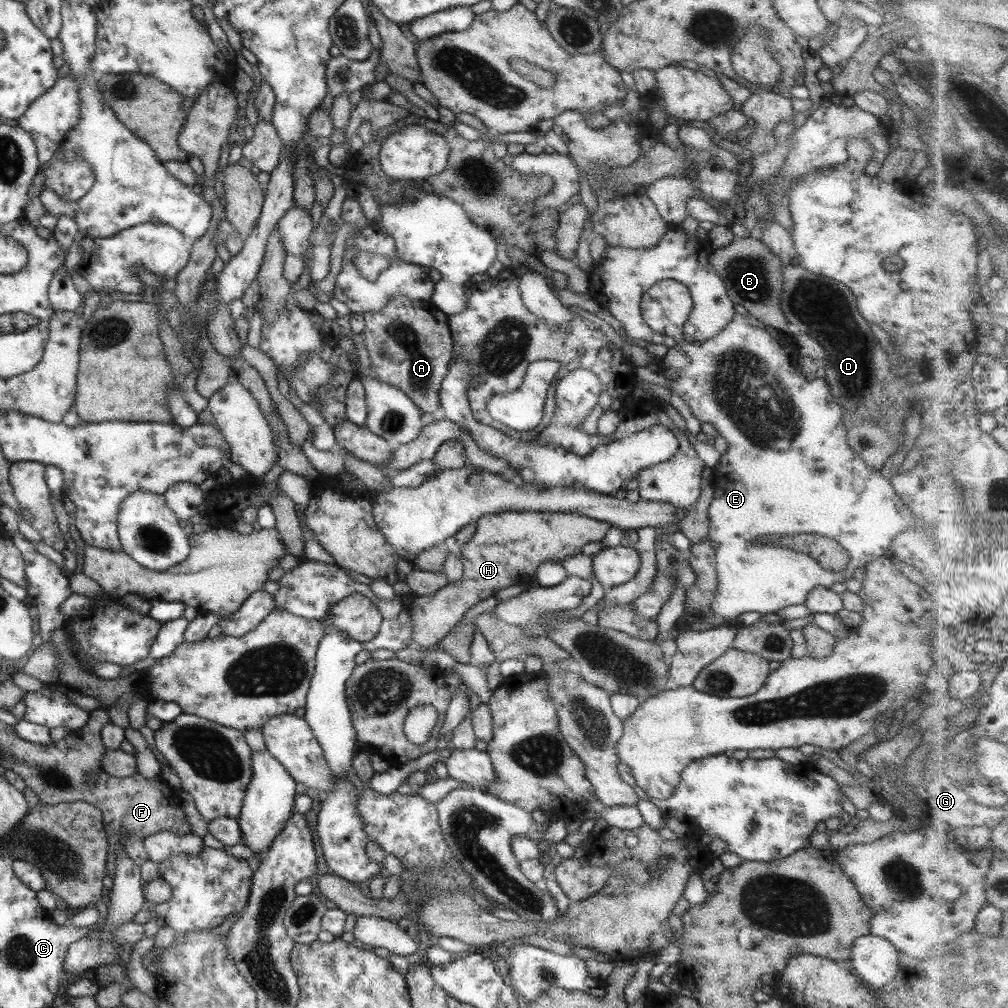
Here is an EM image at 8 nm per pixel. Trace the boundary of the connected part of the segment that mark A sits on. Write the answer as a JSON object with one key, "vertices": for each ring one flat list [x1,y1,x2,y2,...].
{"vertices":[[399,295,389,297,383,309,367,311,361,315,365,323,361,334,372,376,403,392,422,414,435,412,440,407,440,384,452,358,448,316,430,301,425,303]]}

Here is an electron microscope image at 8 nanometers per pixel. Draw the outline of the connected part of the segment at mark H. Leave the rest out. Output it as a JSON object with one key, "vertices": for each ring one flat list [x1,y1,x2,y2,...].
{"vertices":[[531,511,501,512,500,514,485,514,474,523,474,532,470,540,460,545,461,563,463,573,461,582,446,585,437,593,423,597,413,597,408,613,412,620,412,642,419,645,422,649,431,649,435,646,451,629,455,627,471,608,471,606,493,596,494,593,509,586,521,585,531,581,534,574,543,562,562,562,565,558,580,554,583,545,599,543,605,537,607,530,611,527,608,523,599,522,591,518,580,516,576,513,547,513]]}

